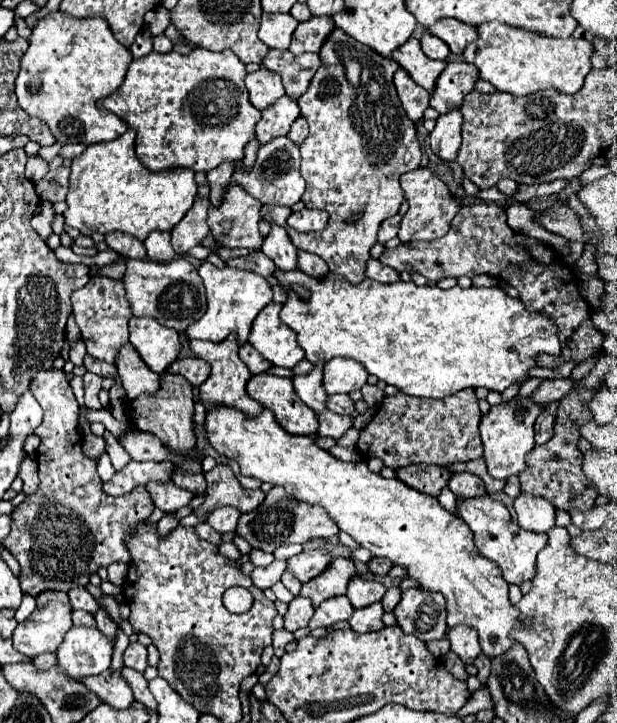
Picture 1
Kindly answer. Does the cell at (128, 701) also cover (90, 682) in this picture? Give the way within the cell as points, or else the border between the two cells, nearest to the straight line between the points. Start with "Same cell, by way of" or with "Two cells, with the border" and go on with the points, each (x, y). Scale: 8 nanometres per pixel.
Same cell, by way of (124, 693)

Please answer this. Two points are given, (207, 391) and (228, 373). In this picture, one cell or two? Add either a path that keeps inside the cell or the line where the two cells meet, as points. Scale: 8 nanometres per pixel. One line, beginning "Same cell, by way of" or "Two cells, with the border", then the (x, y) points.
Same cell, by way of (213, 391)

